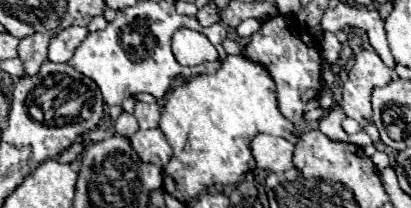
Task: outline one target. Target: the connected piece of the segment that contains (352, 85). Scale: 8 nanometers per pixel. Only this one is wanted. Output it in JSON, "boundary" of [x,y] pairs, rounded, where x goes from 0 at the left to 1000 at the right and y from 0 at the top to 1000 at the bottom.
{"boundary":[[[881,240],[866,269],[866,308],[847,356],[847,385],[832,423],[832,519],[842,558],[895,596],[905,567],[900,452],[920,413],[939,413],[954,385],[954,337],[934,317],[915,240]]]}

